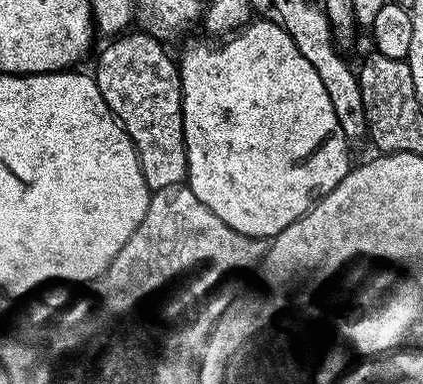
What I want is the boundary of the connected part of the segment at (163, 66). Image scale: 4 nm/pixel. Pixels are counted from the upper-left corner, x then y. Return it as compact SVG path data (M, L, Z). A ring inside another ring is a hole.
M128 30L107 42L99 61L95 64L93 75L101 98L116 116L129 138L135 143L137 158L141 162L141 174L152 192L160 192L169 186L184 183L187 178L187 147L183 129L183 87L179 77L178 63L166 52L164 41L150 36L146 30Z

